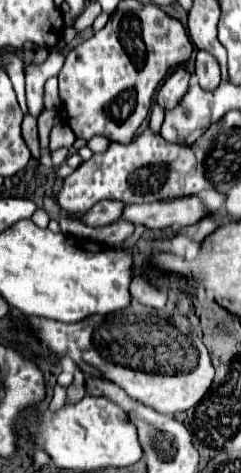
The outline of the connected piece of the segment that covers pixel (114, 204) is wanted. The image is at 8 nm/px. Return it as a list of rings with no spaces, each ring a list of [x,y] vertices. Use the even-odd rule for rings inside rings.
[[[100,201],[82,217],[82,223],[90,225],[90,227],[110,225],[110,223],[120,219],[122,209],[124,209],[122,201]]]

